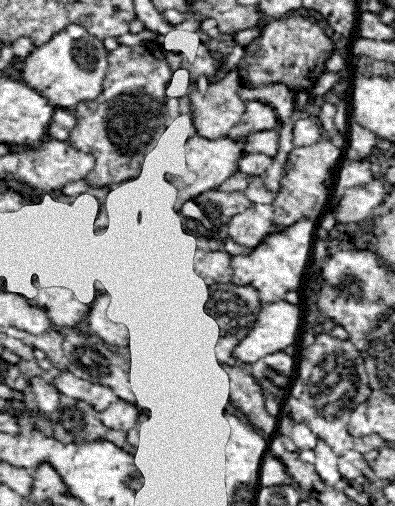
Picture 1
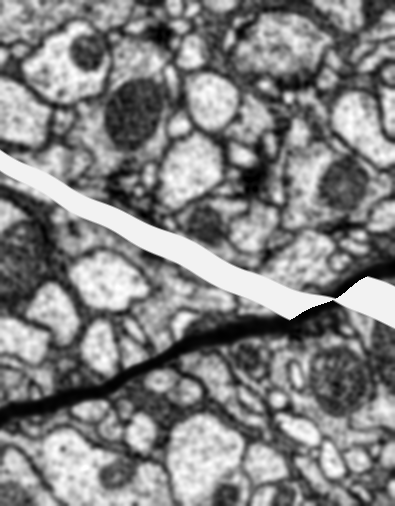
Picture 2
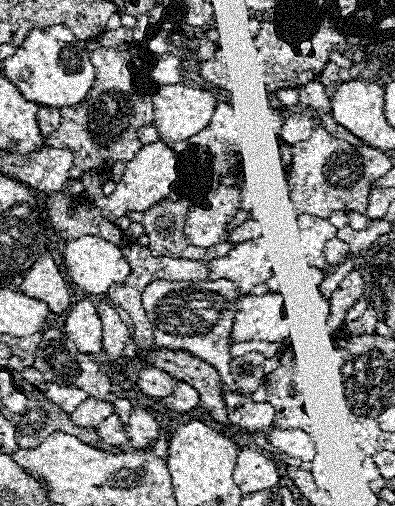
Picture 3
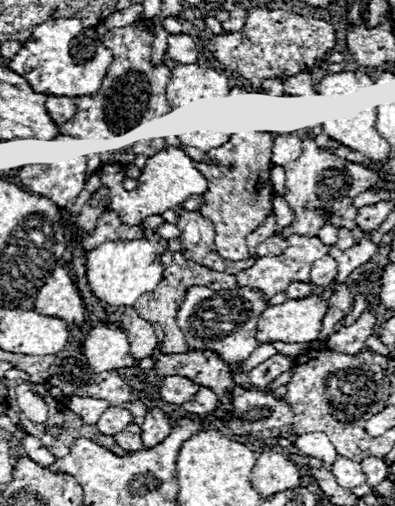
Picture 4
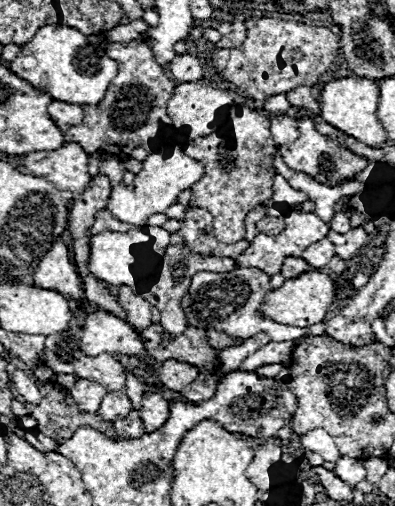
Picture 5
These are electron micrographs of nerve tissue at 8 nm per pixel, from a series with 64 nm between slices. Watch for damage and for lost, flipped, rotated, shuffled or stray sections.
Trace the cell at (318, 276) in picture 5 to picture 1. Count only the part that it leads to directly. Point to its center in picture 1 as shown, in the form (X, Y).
(280, 324)

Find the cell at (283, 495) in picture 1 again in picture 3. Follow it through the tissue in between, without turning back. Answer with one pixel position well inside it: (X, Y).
(270, 505)

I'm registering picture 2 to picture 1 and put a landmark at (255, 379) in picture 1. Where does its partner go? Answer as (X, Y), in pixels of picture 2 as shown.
(229, 365)

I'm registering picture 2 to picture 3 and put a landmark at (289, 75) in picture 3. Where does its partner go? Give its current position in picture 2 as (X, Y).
(286, 73)

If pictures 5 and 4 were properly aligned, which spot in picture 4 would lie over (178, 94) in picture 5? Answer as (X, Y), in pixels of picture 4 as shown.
(175, 77)

